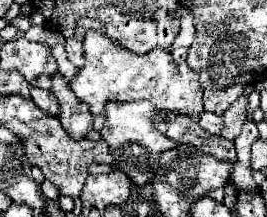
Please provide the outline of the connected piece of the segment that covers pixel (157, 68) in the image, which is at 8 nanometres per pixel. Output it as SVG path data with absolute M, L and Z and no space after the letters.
M88 31L84 37L84 57L86 63L78 71L78 77L70 83L72 91L88 103L90 111L94 115L104 115L104 105L106 101L140 101L140 99L150 99L162 103L162 109L174 111L174 113L184 113L190 115L194 121L198 121L198 115L202 113L202 87L198 83L198 71L190 69L188 63L176 63L166 49L152 49L146 55L136 55L124 47L118 47L104 31Z

